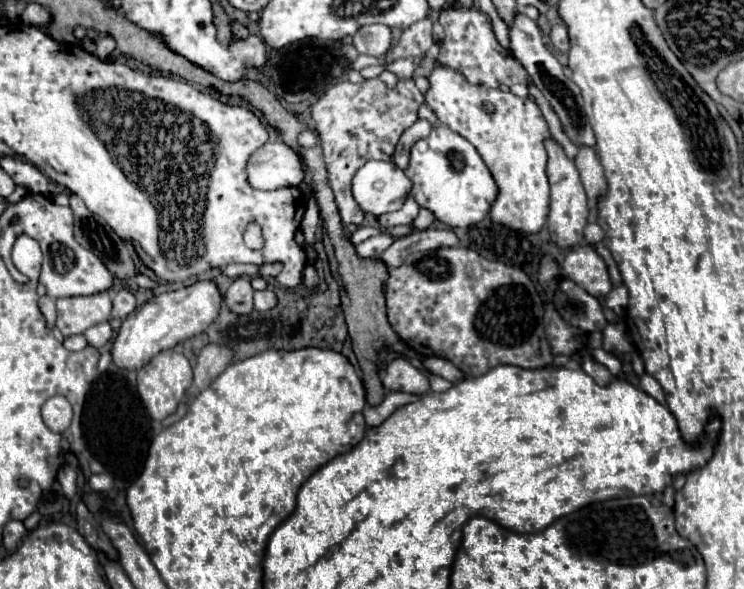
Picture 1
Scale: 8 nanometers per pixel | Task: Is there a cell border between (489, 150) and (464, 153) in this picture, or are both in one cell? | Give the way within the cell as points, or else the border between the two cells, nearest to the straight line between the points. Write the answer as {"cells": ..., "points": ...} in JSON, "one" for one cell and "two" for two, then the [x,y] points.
{"cells":"two","points":[[442,125],[446,125],[446,127],[449,127],[474,145],[480,157],[482,157],[482,161],[490,170],[498,189]]}

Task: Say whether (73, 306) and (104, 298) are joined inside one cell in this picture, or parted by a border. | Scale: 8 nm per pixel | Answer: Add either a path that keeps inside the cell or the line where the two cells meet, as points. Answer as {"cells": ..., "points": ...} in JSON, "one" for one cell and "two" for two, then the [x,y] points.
{"cells":"one","points":[[90,307]]}

